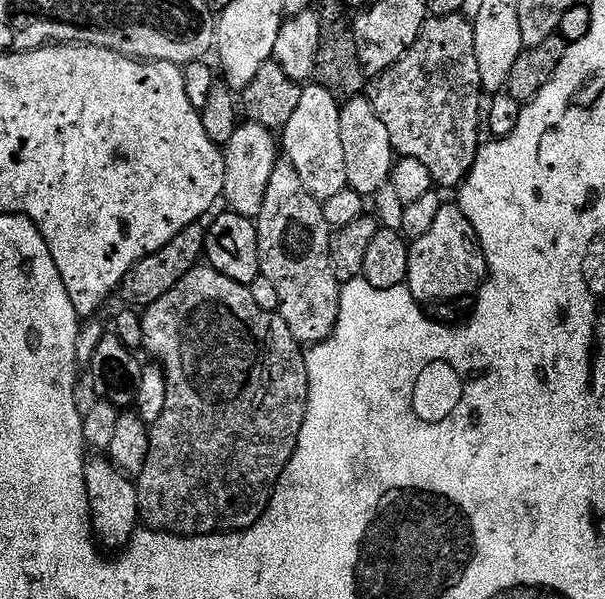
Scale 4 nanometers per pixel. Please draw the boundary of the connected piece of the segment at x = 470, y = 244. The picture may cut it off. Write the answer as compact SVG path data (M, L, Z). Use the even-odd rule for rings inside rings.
M441 204L434 224L426 236L415 239L408 247L409 268L406 285L421 304L443 304L475 295L488 276L488 261L474 224L466 220L459 204Z

